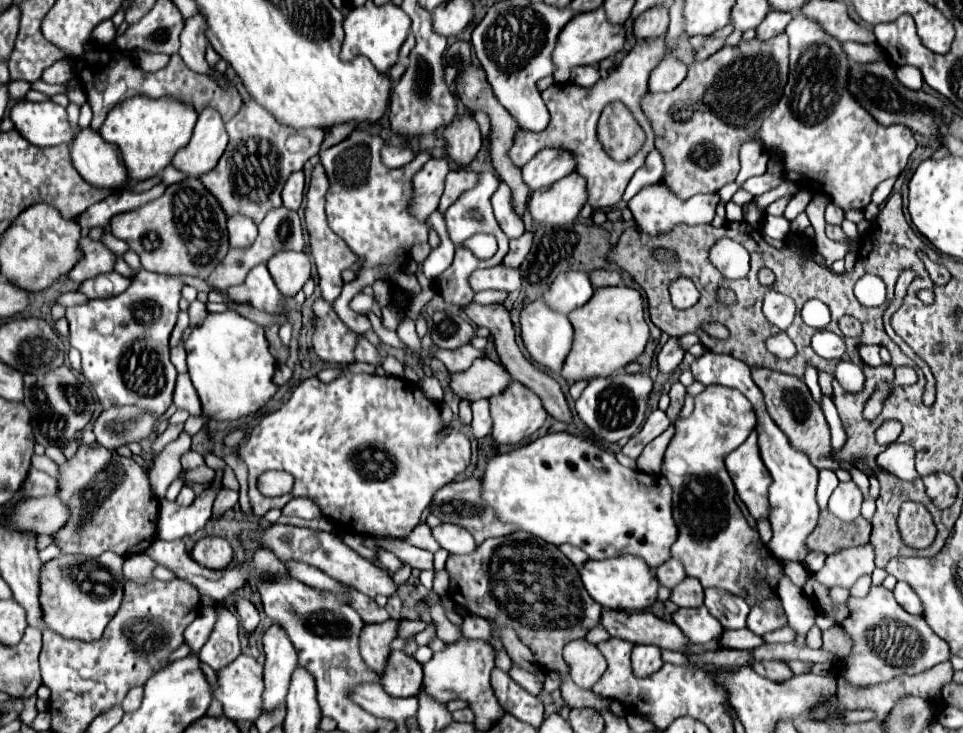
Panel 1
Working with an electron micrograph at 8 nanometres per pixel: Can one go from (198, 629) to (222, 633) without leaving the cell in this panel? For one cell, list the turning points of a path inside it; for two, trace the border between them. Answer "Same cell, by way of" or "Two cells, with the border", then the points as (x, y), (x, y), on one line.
Two cells, with the border (198, 653), (213, 631), (215, 622), (218, 620), (218, 607), (220, 605)

